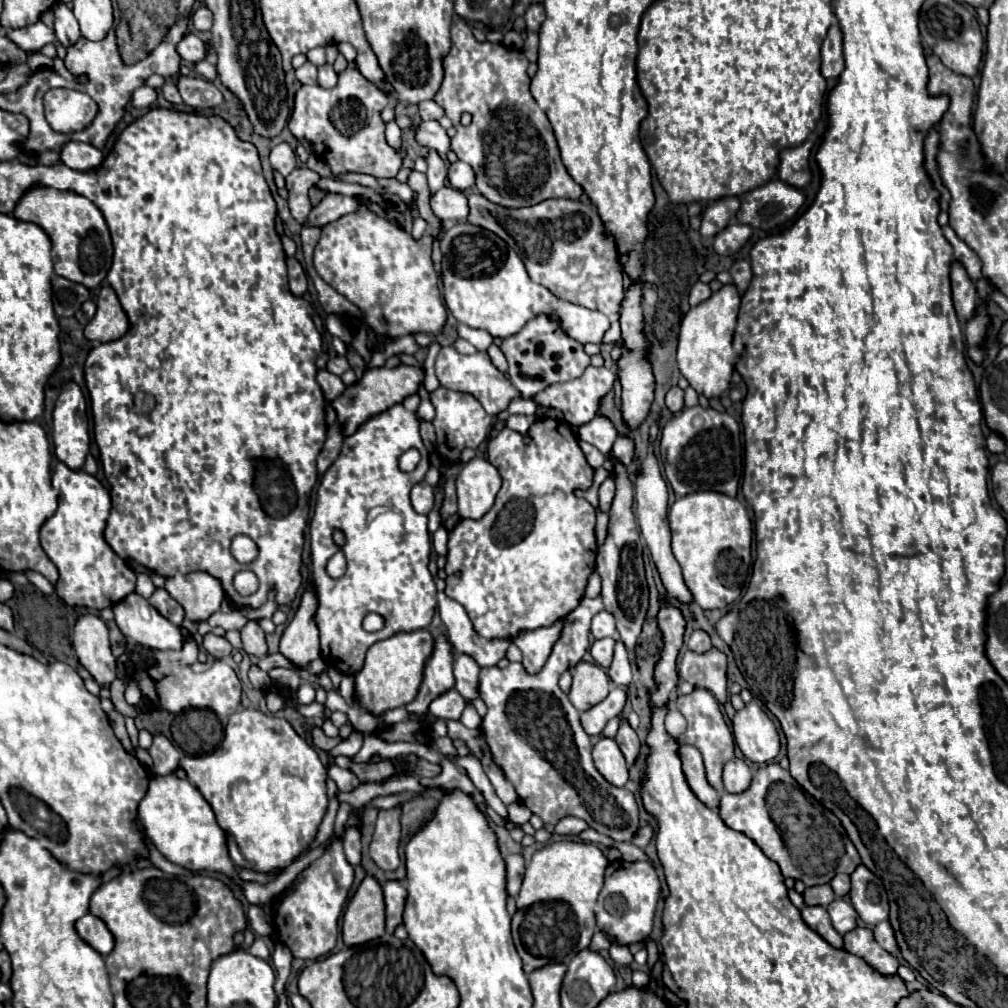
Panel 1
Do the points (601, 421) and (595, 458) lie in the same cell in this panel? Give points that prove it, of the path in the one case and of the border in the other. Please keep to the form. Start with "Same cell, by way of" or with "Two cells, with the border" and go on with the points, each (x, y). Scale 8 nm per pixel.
Two cells, with the border (579, 440), (589, 442), (604, 454), (605, 464), (603, 466)

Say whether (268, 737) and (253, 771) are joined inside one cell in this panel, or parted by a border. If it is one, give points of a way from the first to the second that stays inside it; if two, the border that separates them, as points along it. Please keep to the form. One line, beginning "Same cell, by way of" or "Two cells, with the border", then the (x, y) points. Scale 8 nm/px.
Same cell, by way of (262, 754)

